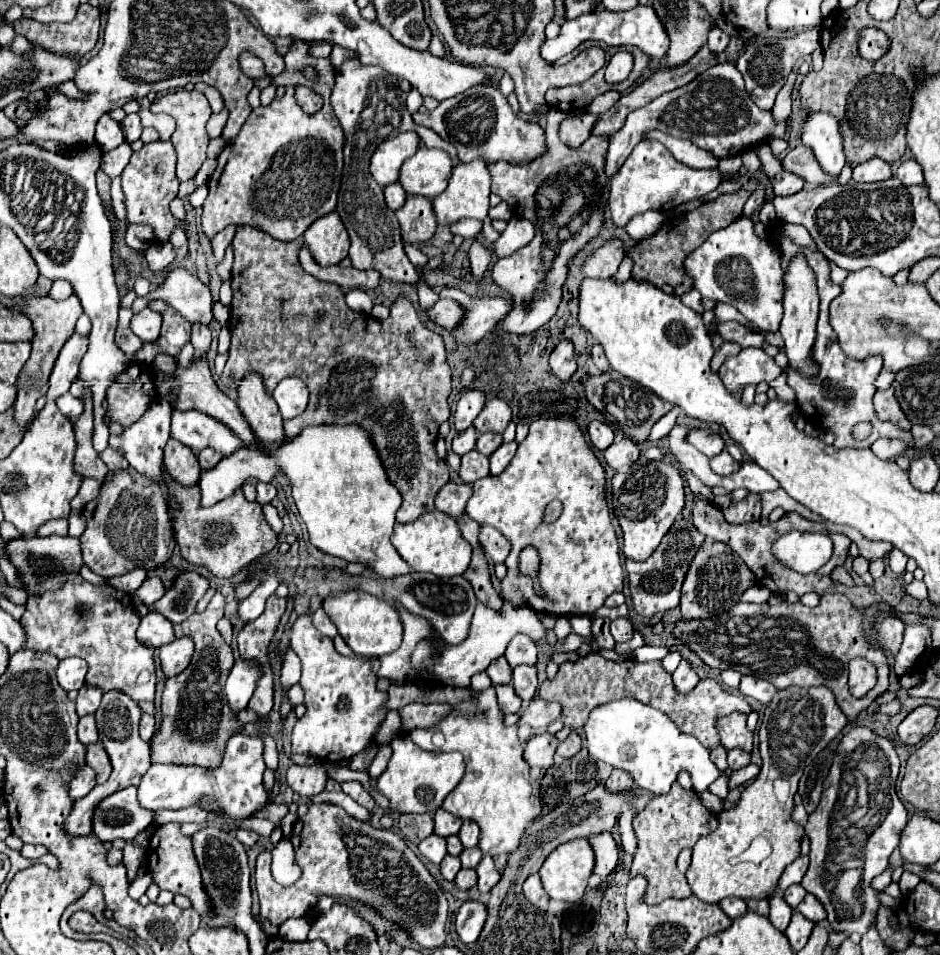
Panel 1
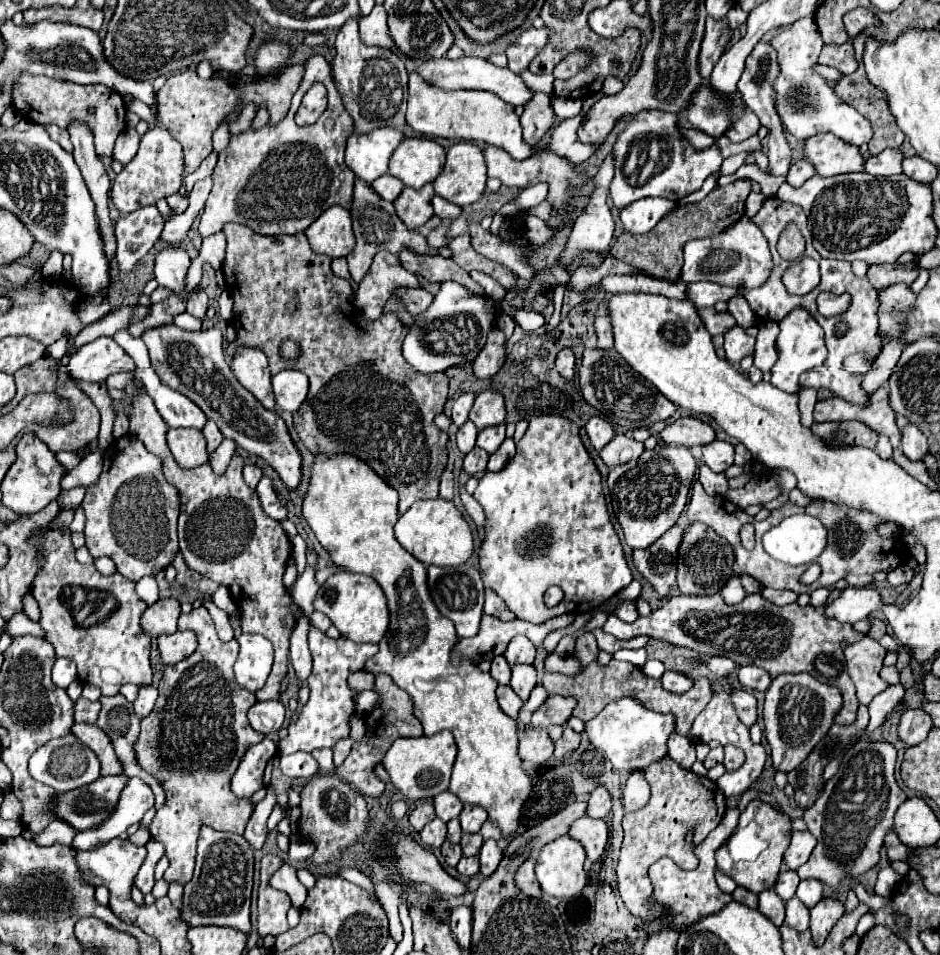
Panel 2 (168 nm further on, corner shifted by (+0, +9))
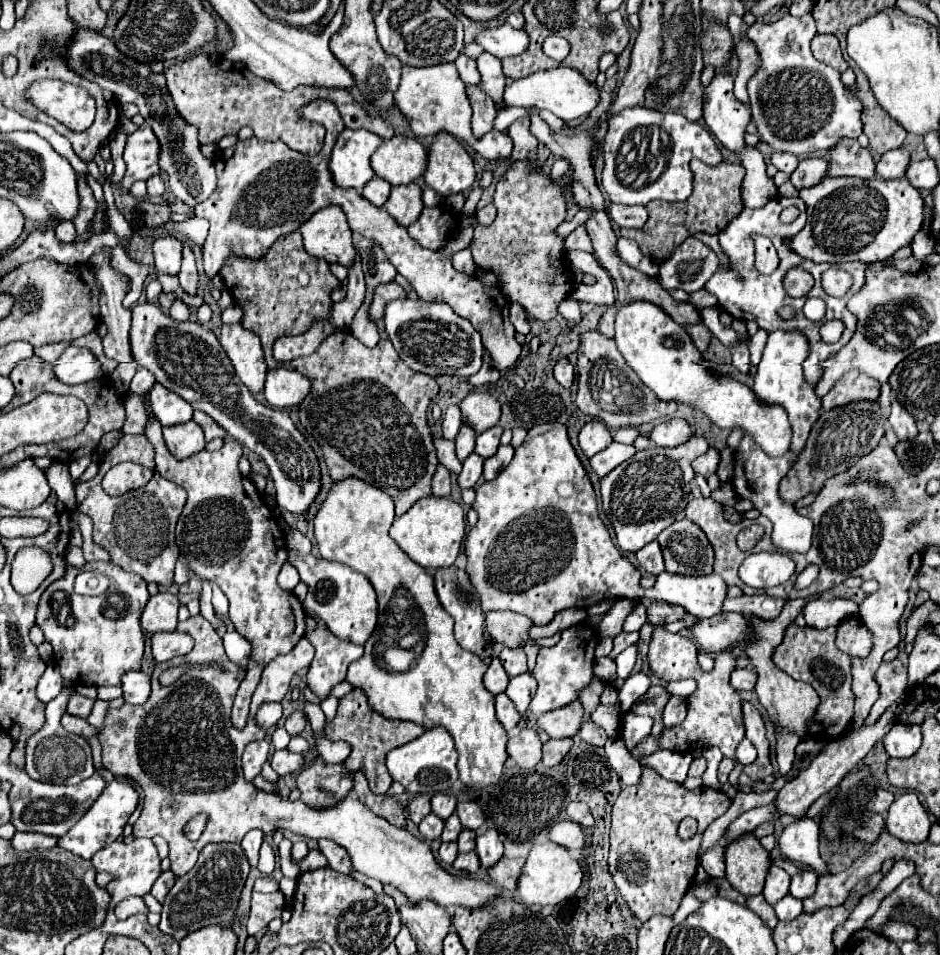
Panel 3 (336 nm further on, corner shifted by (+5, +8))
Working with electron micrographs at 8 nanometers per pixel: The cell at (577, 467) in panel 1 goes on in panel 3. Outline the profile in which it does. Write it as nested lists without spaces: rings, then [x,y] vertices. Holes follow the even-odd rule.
[[[541,424],[541,426],[535,426],[529,430],[525,442],[515,450],[515,458],[511,460],[511,464],[491,482],[483,482],[481,486],[477,486],[477,500],[473,504],[473,508],[477,510],[479,514],[479,520],[477,524],[469,530],[467,534],[467,540],[465,540],[465,556],[467,556],[467,568],[465,572],[469,574],[469,580],[473,584],[473,588],[477,590],[479,594],[479,600],[481,600],[481,608],[483,612],[491,612],[491,610],[513,610],[513,612],[519,612],[519,614],[525,614],[529,616],[537,626],[545,626],[549,624],[555,614],[559,614],[561,610],[565,610],[565,606],[569,608],[589,608],[601,600],[609,600],[609,598],[645,598],[649,596],[651,600],[677,600],[679,598],[679,586],[681,586],[681,602],[669,602],[669,604],[679,604],[683,606],[689,614],[693,616],[699,616],[699,618],[711,618],[715,614],[719,614],[721,606],[723,606],[723,600],[727,598],[727,586],[721,578],[717,578],[717,574],[707,574],[707,576],[677,576],[677,574],[669,574],[669,572],[663,572],[667,576],[659,576],[657,584],[653,588],[643,588],[641,586],[641,572],[625,558],[621,556],[621,552],[615,548],[615,544],[611,542],[611,536],[605,528],[605,524],[599,520],[597,516],[597,500],[595,500],[595,492],[593,492],[593,486],[591,486],[591,480],[585,472],[585,468],[581,466],[569,438],[567,438],[567,430],[563,424]],[[661,580],[667,580],[667,582],[661,582]],[[681,582],[681,584],[679,584]],[[661,584],[667,584],[667,590],[659,588]]]

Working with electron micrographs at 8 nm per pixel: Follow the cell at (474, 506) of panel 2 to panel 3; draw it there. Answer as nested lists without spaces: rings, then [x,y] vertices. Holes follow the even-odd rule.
[[[433,435],[433,443],[439,463],[455,474],[459,474],[462,470],[462,462],[456,457],[454,442]]]

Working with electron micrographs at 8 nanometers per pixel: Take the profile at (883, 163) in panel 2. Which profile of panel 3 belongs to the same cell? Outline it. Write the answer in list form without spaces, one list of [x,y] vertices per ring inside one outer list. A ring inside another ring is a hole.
[[[905,148],[889,150],[877,162],[877,176],[885,178],[885,180],[901,178],[901,176],[905,176],[907,166],[909,166],[909,152]]]

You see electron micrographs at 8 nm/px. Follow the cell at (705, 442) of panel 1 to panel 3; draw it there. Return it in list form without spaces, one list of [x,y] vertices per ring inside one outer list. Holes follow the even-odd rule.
[[[681,418],[661,422],[649,432],[649,440],[657,446],[677,446],[679,442],[685,442],[689,436],[693,436],[693,432],[689,424]]]

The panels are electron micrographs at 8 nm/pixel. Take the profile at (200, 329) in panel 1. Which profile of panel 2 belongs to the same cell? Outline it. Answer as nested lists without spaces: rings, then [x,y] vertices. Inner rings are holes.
[[[204,291],[196,293],[194,297],[190,297],[190,299],[186,301],[186,311],[188,311],[190,315],[194,315],[196,319],[200,319],[200,321],[206,319],[206,309],[208,309],[208,297],[206,297]]]

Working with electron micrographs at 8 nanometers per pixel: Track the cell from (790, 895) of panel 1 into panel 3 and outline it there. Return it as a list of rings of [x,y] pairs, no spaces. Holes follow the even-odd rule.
[[[771,866],[767,880],[765,880],[765,888],[763,888],[763,896],[765,900],[773,906],[777,904],[785,894],[789,892],[789,874],[783,868]]]

